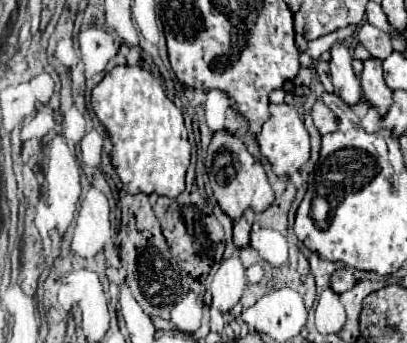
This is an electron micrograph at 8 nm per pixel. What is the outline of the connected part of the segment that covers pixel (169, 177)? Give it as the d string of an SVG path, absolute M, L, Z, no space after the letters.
M115 66L91 92L91 106L113 142L111 162L129 194L159 194L177 198L185 190L191 146L181 110L165 96L149 70Z

